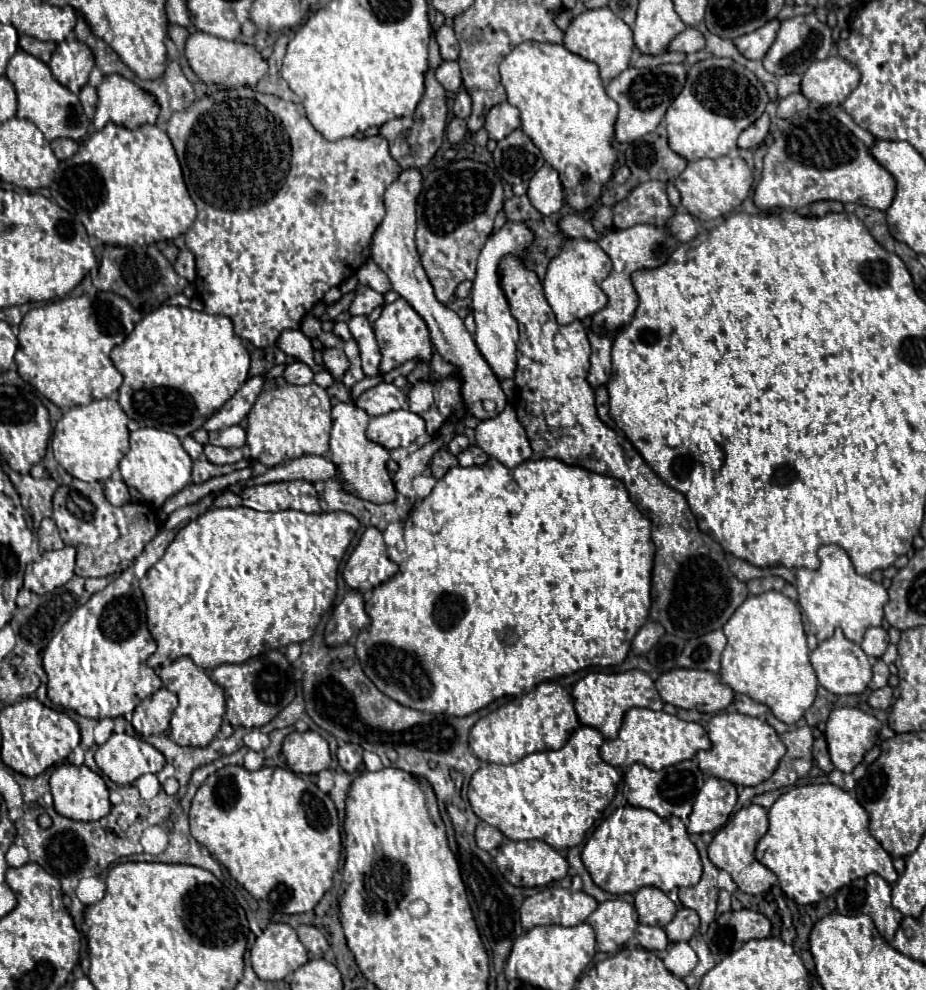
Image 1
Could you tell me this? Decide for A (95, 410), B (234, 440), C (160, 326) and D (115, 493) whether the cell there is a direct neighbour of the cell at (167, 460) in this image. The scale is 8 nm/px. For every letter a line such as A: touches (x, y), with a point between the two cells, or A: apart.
A: touches (126, 453)
B: apart
C: touches (163, 430)
D: touches (124, 482)

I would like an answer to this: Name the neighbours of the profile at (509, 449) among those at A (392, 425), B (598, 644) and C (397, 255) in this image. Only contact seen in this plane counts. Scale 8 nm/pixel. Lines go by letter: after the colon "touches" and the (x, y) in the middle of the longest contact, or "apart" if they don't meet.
A: apart
B: touches (509, 466)
C: touches (496, 415)

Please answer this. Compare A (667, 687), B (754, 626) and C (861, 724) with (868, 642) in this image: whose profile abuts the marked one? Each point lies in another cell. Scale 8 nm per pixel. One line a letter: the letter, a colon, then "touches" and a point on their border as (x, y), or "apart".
A: apart
B: apart
C: apart

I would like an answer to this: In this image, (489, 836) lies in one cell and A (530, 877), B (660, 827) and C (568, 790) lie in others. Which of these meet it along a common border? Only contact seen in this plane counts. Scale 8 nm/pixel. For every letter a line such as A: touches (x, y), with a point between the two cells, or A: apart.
A: touches (499, 846)
B: apart
C: touches (493, 826)

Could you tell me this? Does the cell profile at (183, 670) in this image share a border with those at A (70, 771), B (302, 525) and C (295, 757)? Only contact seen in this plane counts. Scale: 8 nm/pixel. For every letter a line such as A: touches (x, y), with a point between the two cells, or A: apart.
A: apart
B: touches (190, 658)
C: apart

